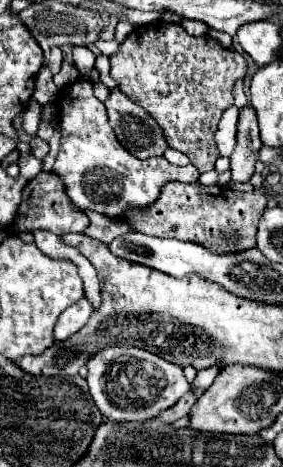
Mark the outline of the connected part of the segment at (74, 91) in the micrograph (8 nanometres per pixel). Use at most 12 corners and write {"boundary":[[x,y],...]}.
{"boundary":[[89,80],[59,90],[53,172],[79,210],[119,218],[193,164],[139,160]]}

